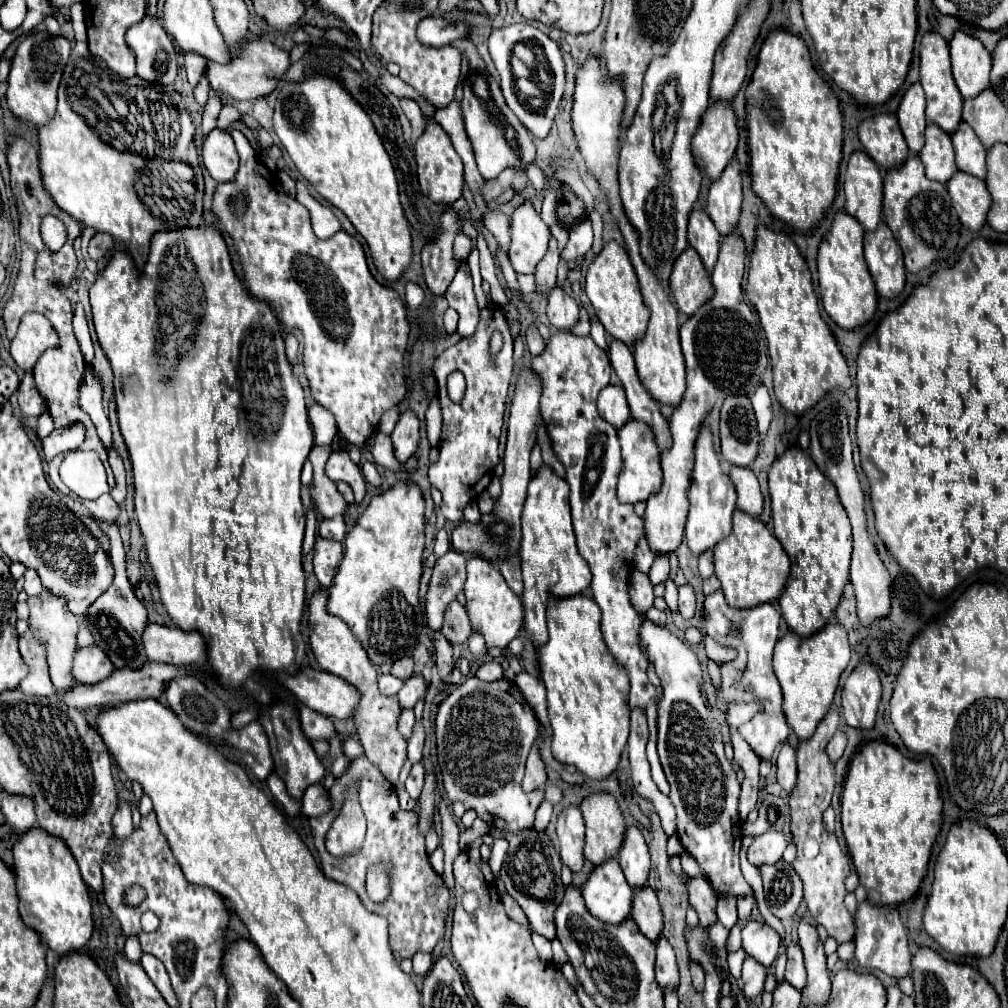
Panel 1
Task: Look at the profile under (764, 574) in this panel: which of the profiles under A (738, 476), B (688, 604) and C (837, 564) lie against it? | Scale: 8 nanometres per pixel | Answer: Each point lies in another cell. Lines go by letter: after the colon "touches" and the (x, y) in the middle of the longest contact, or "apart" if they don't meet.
A: touches (747, 513)
B: apart
C: touches (787, 557)

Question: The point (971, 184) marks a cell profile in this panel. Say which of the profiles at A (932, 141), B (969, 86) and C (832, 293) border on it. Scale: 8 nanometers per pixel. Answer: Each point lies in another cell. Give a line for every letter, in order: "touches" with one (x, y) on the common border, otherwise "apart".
A: touches (952, 176)
B: apart
C: apart

